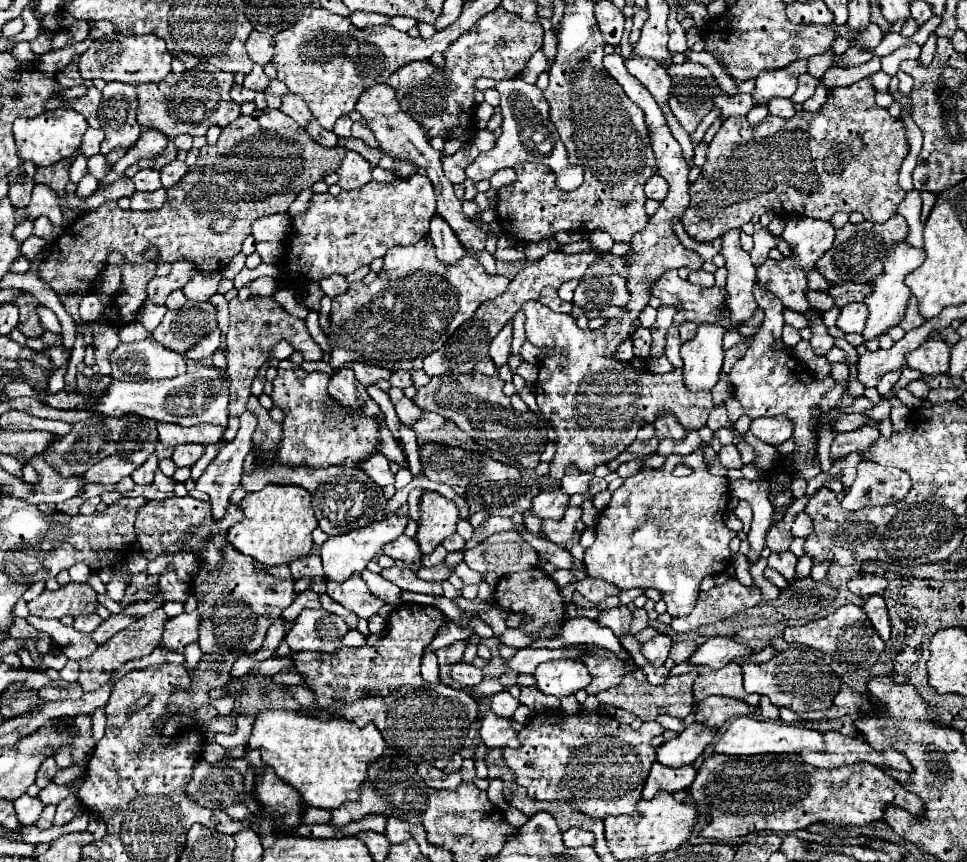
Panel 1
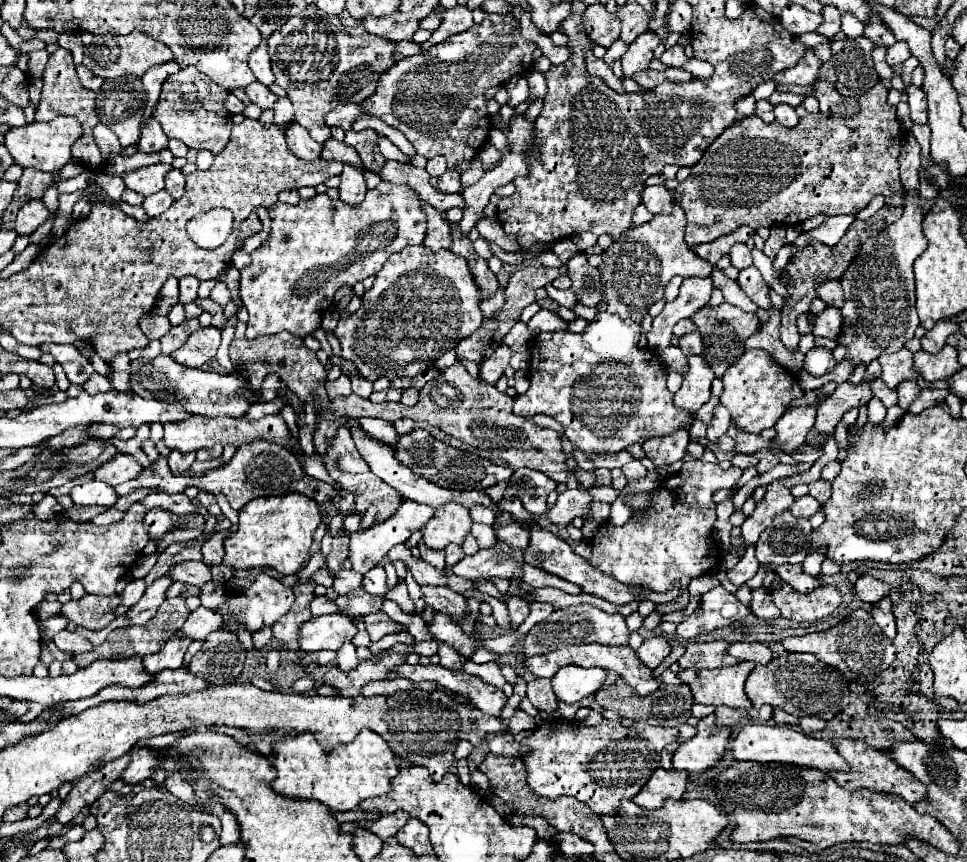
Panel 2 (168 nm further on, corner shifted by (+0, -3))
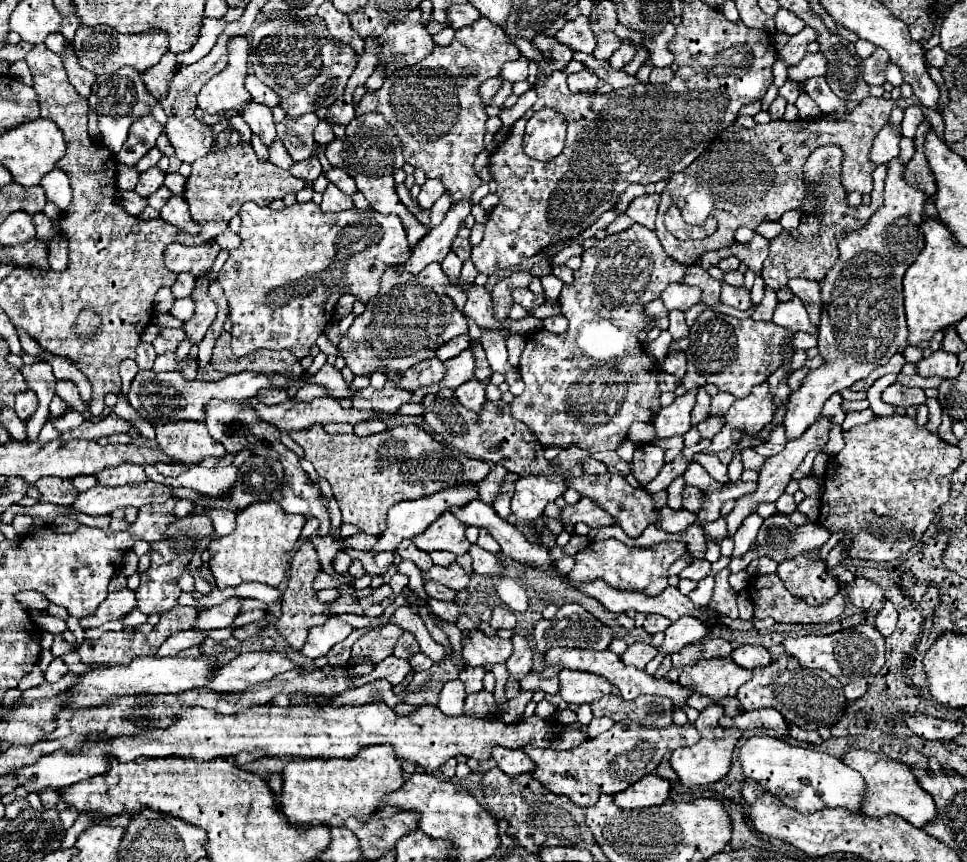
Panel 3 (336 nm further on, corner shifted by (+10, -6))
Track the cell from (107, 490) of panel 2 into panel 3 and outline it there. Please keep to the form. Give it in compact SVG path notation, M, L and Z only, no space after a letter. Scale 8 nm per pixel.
M42 477L36 481L38 491L42 493L44 503L56 503L56 505L70 505L74 499L78 499L78 491L72 485L72 479L62 477Z

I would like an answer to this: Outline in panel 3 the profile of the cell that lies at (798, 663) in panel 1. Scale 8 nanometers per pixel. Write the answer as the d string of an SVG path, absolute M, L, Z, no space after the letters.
M782 655L780 659L772 661L766 667L756 667L752 671L752 679L746 681L738 689L738 701L746 711L772 707L780 711L780 715L790 723L802 729L818 729L818 727L832 727L840 721L846 707L846 697L838 679L830 677L826 671L808 669L792 659L790 655Z

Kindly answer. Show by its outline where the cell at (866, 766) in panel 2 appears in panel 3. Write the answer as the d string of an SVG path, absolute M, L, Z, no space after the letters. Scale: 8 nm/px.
M852 749L842 757L842 763L856 769L866 783L866 799L862 799L862 809L870 817L882 817L888 813L896 813L906 821L912 821L912 825L922 827L928 821L934 821L936 817L936 805L932 797L918 785L912 769L908 765L892 761L880 753L864 751L864 749Z

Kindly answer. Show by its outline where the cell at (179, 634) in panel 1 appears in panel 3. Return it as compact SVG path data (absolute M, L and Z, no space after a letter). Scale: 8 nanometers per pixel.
M232 597L212 609L202 609L198 611L196 615L196 623L194 623L194 629L196 631L210 631L210 629L222 629L222 627L228 627L232 625L234 617L238 615L240 611L240 599L238 597Z

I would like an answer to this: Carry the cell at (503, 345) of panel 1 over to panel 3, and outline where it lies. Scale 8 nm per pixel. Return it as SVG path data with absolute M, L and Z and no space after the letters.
M470 379L468 383L462 383L462 387L458 387L454 393L456 393L458 401L460 401L464 407L468 407L468 409L472 409L472 411L480 411L482 403L486 401L484 389L486 389L486 385L484 385L482 381Z

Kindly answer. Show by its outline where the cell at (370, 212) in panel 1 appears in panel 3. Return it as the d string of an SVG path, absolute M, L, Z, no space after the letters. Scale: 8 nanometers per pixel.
M244 203L240 209L242 219L242 247L230 251L218 281L226 293L232 319L232 351L236 357L250 355L256 349L290 349L298 359L306 357L316 337L328 325L328 317L334 305L344 293L354 295L362 303L368 303L380 289L378 279L382 271L392 263L406 263L410 257L410 245L402 221L396 215L382 215L374 209L350 209L342 213L322 213L314 203L294 203L282 211L260 207L256 203Z

